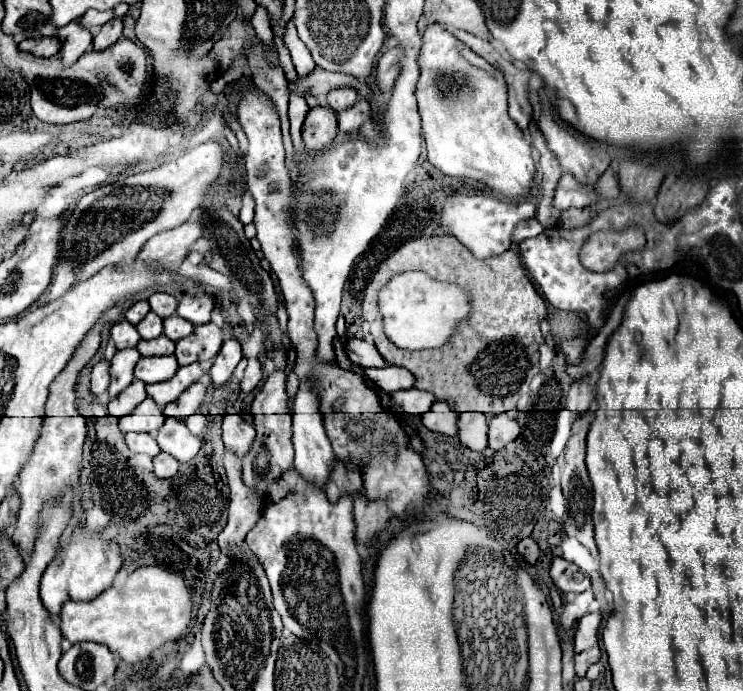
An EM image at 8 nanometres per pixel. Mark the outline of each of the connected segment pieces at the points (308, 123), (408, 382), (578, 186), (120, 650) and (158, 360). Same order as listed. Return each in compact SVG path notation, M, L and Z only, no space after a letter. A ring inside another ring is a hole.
M327 105L311 107L305 117L301 135L303 135L303 143L305 143L307 151L325 149L333 141L333 137L337 135L335 111L331 111Z
M383 367L383 369L363 369L367 381L383 389L385 393L395 393L401 389L411 389L415 385L415 375L403 367Z
M563 173L559 179L559 185L553 195L553 207L559 211L565 211L569 207L587 207L599 201L599 195L593 185L579 183L573 179L571 173Z
M159 565L133 571L123 587L111 585L91 601L67 599L61 607L61 633L71 643L103 643L127 663L145 661L167 641L179 639L191 621L191 595L185 581Z
M165 355L165 357L153 357L153 359L141 359L141 363L137 363L137 379L141 379L143 383L161 383L171 379L179 369L179 363L175 359L175 355Z

